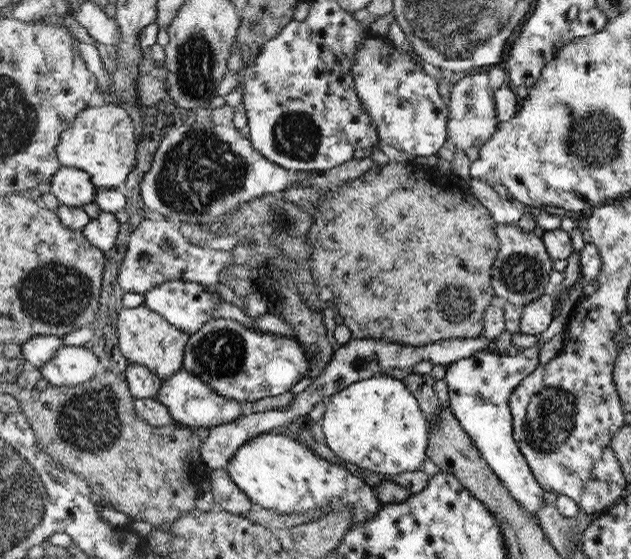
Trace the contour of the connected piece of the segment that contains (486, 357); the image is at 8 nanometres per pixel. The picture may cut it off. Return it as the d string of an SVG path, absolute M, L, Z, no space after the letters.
M593 242L585 243L580 249L581 279L575 287L567 289L567 294L555 305L555 319L549 329L539 335L539 340L531 347L524 347L519 352L510 352L499 356L491 350L479 350L470 358L453 361L446 364L446 381L450 409L455 417L461 422L463 429L470 434L471 440L481 450L486 458L487 464L498 474L512 497L520 502L524 511L534 515L539 520L538 510L542 509L545 501L541 501L544 495L543 489L539 487L538 480L531 475L529 462L523 457L518 442L514 437L514 414L511 413L510 397L515 387L535 372L539 365L539 349L545 345L556 333L562 332L569 320L570 311L584 294L587 282L597 279L601 269L601 258L597 246Z

